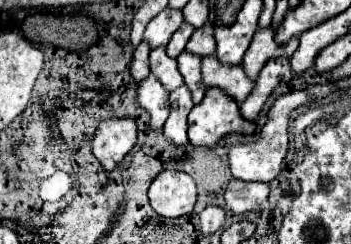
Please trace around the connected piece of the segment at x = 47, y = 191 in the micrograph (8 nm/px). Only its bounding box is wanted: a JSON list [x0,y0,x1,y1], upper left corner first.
[39,171,71,201]

